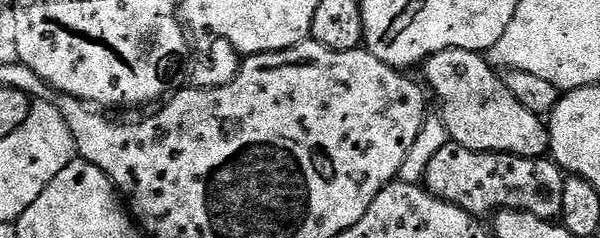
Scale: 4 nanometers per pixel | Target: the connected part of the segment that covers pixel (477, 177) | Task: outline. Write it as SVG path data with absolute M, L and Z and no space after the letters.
M448 140L445 148L429 160L422 185L434 198L461 208L466 214L494 215L501 210L523 210L538 218L558 219L564 171L550 157L522 158L516 154L482 154Z

